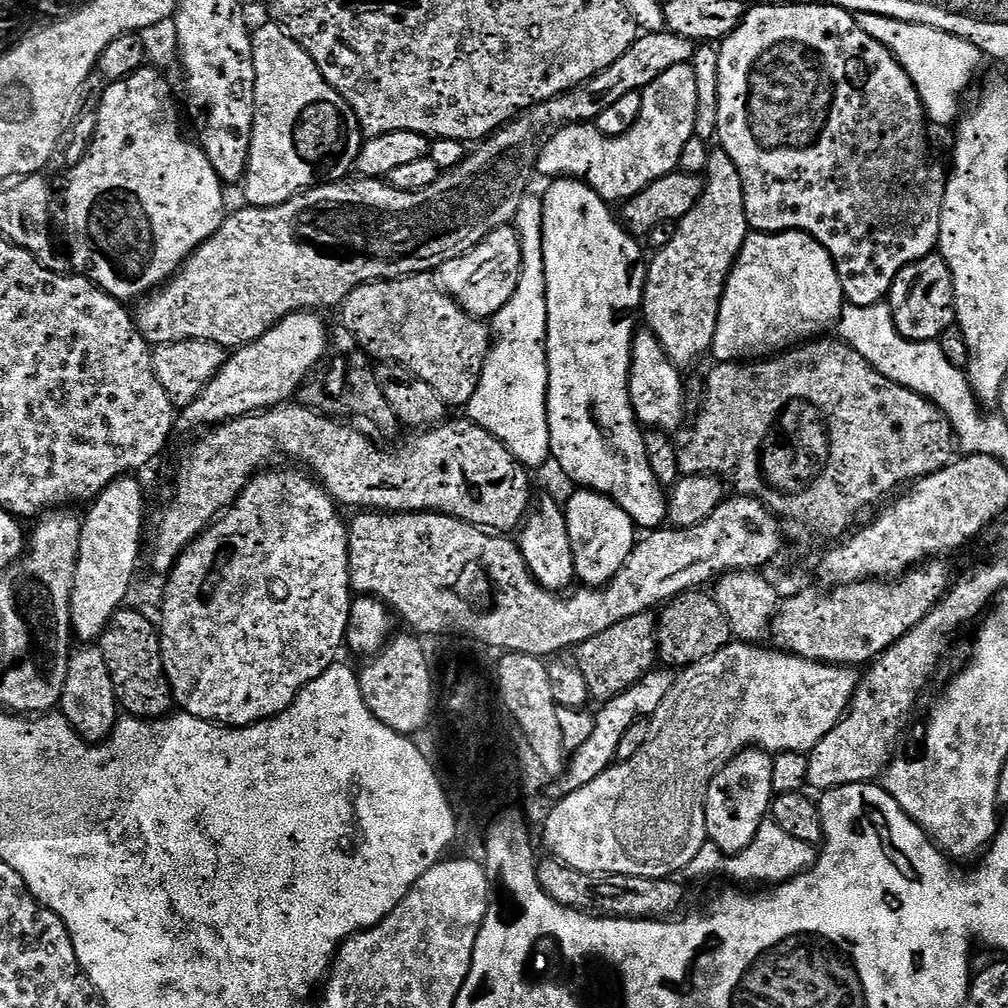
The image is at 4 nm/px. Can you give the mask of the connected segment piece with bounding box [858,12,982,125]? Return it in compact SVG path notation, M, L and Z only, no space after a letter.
M862 12L858 16L860 28L882 46L891 50L908 76L920 90L920 96L928 109L929 117L940 124L957 123L956 115L960 112L960 95L968 88L968 83L976 76L980 68L982 53L968 40L961 36L952 36L925 24L911 24L896 20L893 16L879 16L873 12Z

